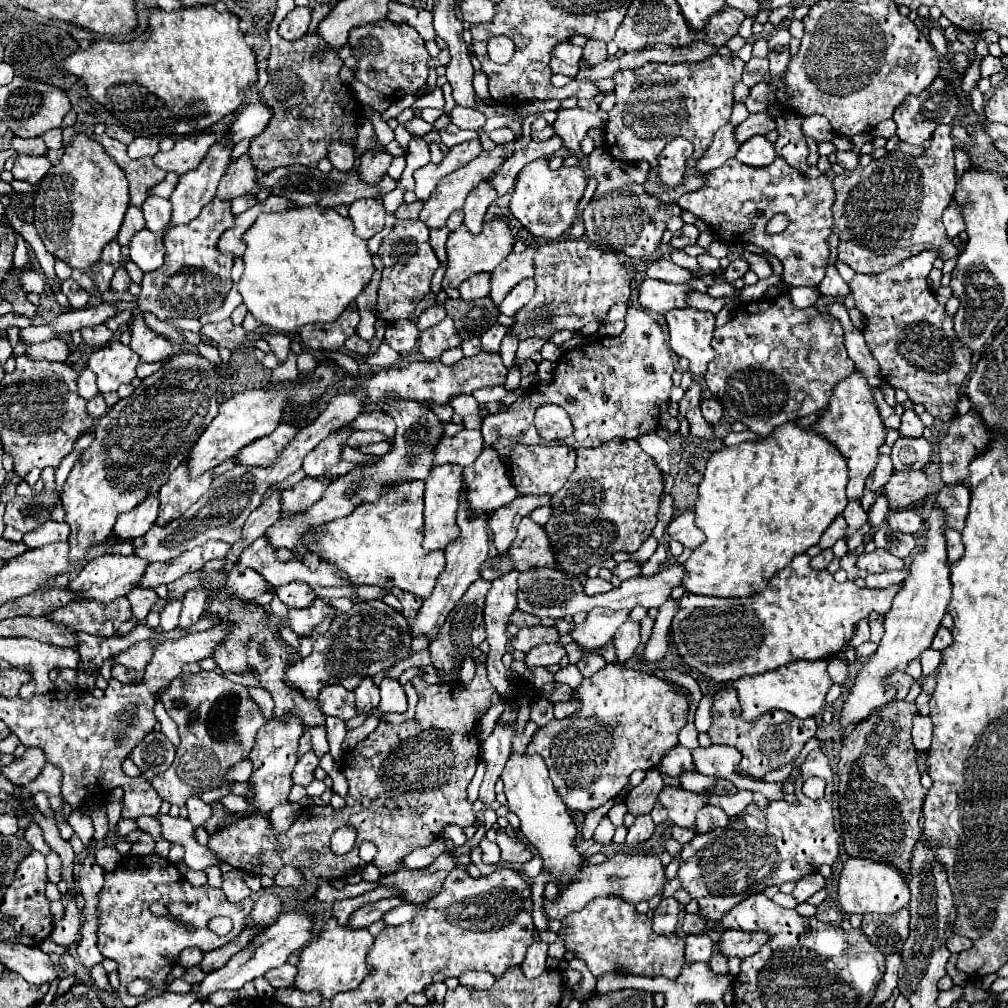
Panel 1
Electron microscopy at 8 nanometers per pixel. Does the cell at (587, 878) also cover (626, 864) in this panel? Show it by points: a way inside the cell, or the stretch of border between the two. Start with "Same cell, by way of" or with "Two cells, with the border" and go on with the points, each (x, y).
Same cell, by way of (605, 868)

